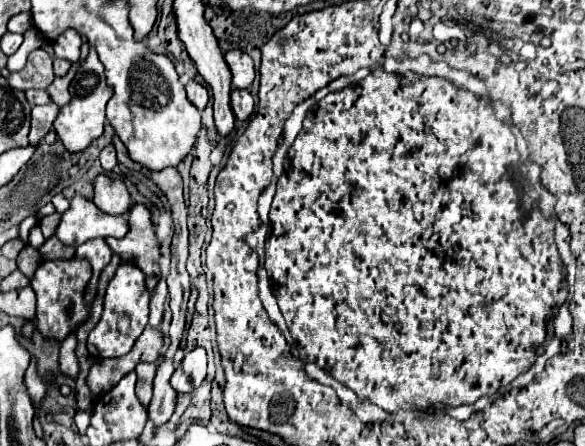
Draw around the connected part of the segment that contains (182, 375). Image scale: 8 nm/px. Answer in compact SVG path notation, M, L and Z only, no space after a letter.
M194 348L182 358L180 366L172 374L170 384L176 392L188 394L194 392L204 382L204 378L206 378L206 350Z

